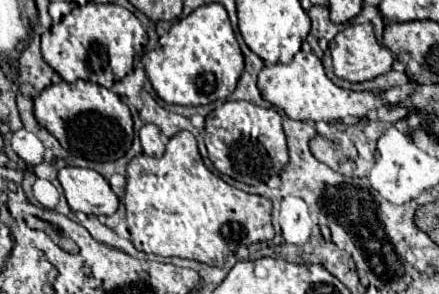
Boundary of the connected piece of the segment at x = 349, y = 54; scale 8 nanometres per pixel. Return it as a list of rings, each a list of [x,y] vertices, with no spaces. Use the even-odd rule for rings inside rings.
[[[368,22],[352,24],[352,26],[344,28],[342,32],[338,32],[336,38],[330,42],[330,54],[334,60],[334,74],[348,82],[364,82],[364,80],[376,78],[376,76],[388,72],[394,62],[392,52],[386,46],[378,44],[372,24],[368,24]]]

